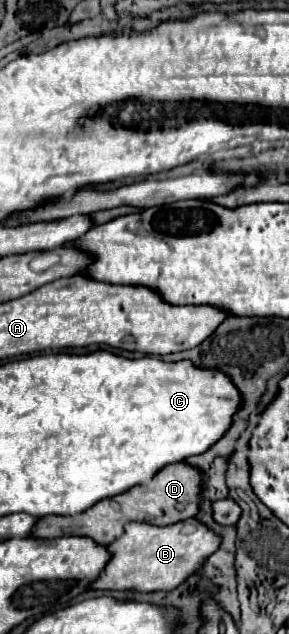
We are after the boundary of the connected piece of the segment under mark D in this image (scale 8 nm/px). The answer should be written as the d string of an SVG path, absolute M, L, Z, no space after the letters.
M185 462L169 464L161 468L151 482L133 486L125 494L101 500L101 506L91 506L89 510L75 516L45 516L35 524L31 538L57 538L57 536L87 536L97 544L109 544L123 534L127 522L147 522L153 526L169 526L185 518L193 518L199 510L201 492L201 472Z

